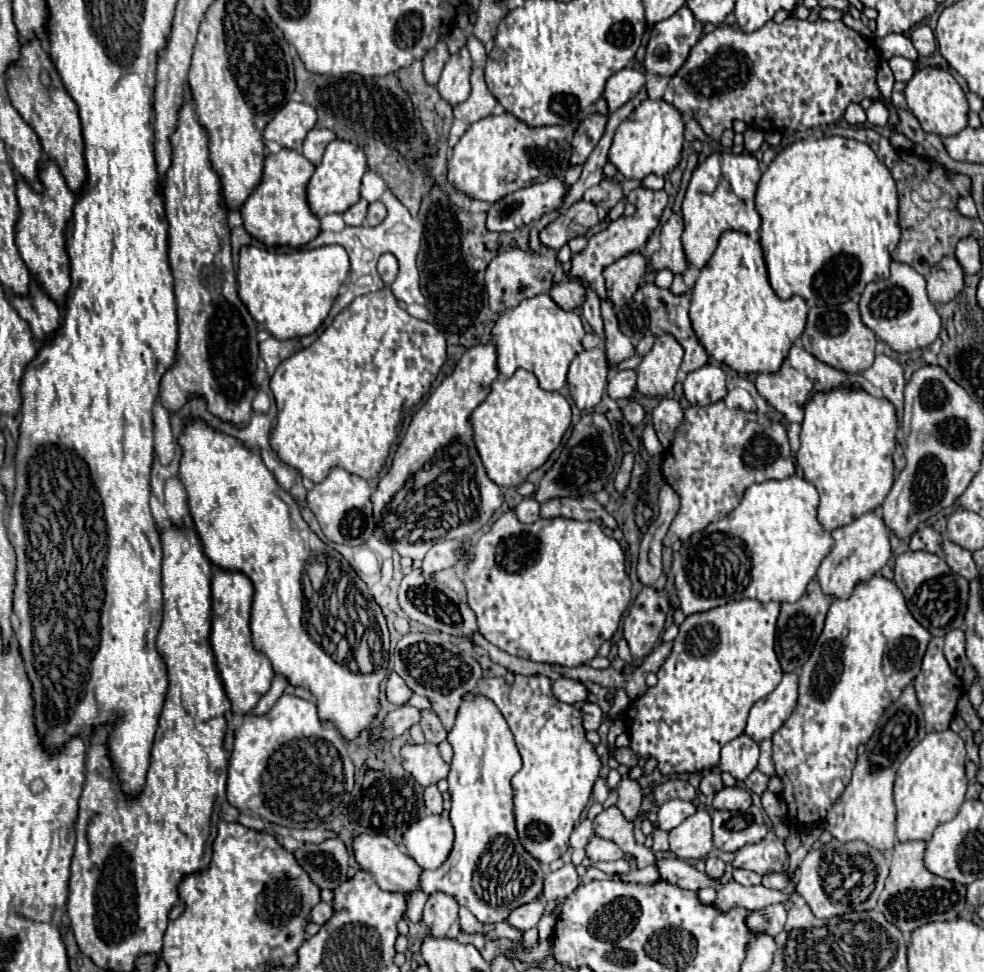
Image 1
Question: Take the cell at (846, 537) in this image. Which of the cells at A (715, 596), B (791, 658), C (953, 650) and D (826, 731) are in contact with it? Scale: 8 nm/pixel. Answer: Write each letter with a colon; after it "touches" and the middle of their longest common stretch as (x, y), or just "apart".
A: touches (826, 553)
B: touches (822, 589)
C: apart
D: touches (855, 584)

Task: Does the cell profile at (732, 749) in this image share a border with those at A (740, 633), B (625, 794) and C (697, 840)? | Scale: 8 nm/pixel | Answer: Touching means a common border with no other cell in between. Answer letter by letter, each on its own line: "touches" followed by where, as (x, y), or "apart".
A: touches (723, 747)
B: apart
C: apart

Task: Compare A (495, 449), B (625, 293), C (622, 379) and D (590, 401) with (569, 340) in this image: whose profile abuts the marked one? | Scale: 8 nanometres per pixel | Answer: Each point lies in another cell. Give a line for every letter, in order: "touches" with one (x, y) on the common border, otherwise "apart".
A: touches (535, 377)
B: apart
C: apart
D: touches (569, 365)

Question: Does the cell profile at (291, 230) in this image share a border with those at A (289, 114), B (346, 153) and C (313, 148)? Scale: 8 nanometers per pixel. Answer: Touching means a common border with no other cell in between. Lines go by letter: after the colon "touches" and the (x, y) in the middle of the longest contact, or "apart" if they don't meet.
A: touches (291, 149)
B: touches (307, 195)
C: touches (307, 159)

